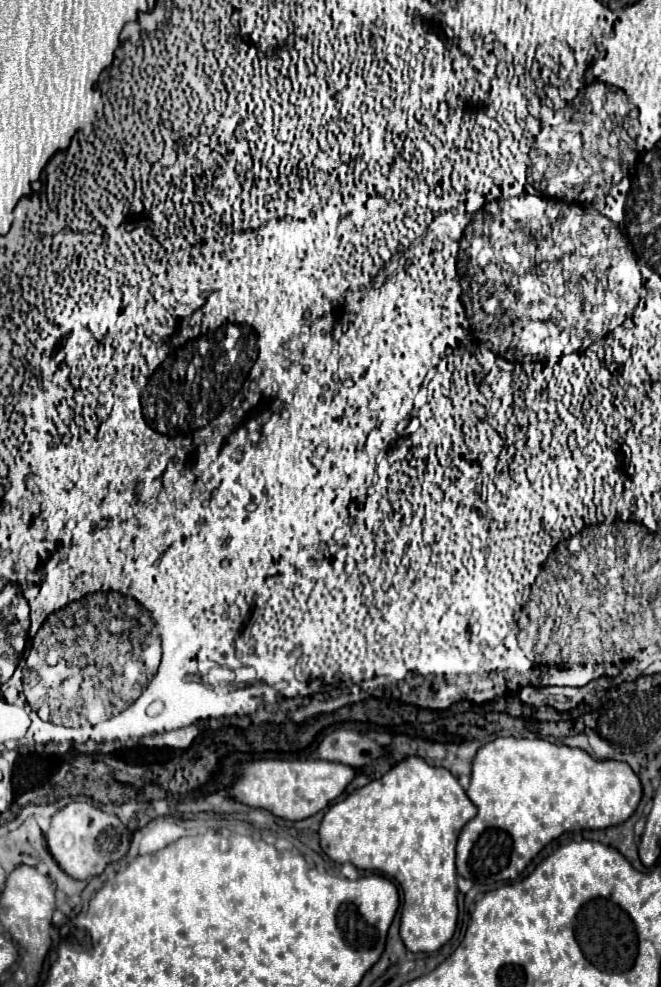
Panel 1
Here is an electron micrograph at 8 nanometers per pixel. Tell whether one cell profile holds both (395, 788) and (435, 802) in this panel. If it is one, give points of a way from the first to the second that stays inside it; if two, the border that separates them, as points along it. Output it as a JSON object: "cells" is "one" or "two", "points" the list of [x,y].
{"cells":"one","points":[[416,789]]}

